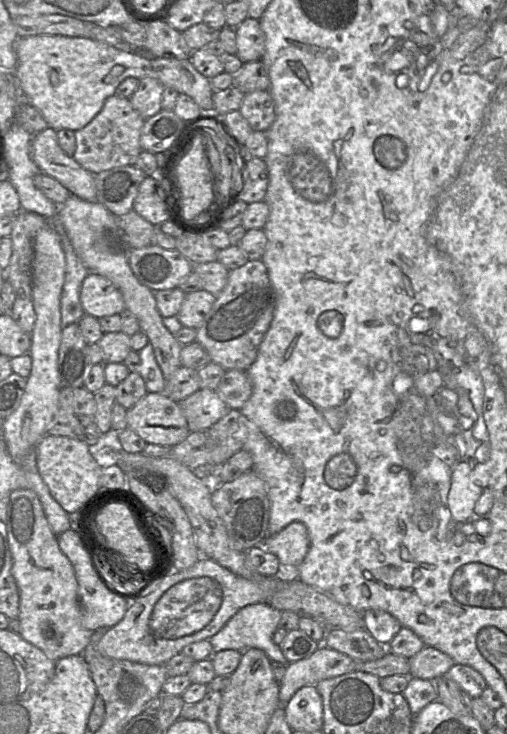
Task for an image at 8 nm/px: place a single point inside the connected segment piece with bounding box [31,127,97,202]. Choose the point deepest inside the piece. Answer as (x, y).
(47, 154)

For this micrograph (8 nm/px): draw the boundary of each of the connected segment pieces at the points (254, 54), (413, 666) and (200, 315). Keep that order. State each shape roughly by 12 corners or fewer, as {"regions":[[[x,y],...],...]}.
{"regions":[[[248,16],[235,31],[238,58],[261,60],[265,34]],[[424,646],[409,658],[410,677],[436,681],[455,664]],[[206,290],[186,293],[177,318],[198,329],[216,295]]]}

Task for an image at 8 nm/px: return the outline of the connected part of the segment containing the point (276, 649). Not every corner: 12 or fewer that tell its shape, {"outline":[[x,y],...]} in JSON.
{"outline":[[241,608],[212,637],[214,653],[258,648],[287,665],[273,642],[281,611]]}

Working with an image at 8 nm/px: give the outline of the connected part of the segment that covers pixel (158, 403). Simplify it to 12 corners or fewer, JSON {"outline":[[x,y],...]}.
{"outline":[[149,393],[127,410],[127,428],[172,448],[190,430],[180,402]]}

